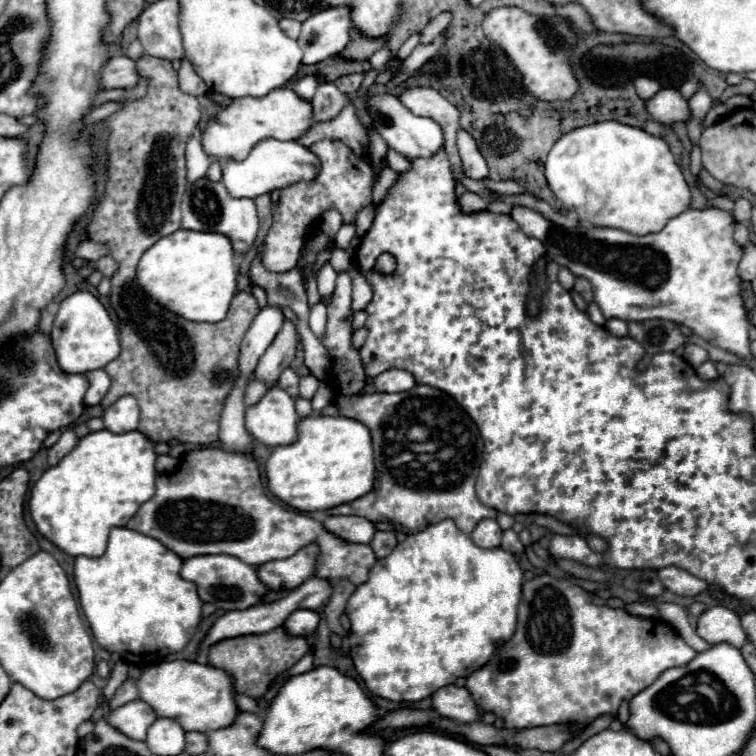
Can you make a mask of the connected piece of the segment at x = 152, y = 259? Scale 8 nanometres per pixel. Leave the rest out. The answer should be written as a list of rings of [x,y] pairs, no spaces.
[[[177,230],[149,248],[137,266],[137,282],[167,310],[193,322],[219,322],[237,294],[237,262],[231,240],[217,232]]]

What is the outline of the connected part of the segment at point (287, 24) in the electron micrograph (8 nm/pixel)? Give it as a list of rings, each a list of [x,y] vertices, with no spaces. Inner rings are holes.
[[[283,18],[283,20],[279,22],[279,26],[281,26],[281,30],[283,30],[289,38],[297,40],[297,36],[299,36],[299,32],[301,32],[301,22],[297,22],[297,20],[289,20],[289,18]]]

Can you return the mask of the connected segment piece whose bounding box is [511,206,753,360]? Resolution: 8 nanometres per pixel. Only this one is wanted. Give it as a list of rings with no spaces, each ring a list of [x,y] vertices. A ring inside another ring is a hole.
[[[517,206],[513,208],[513,220],[517,220],[519,228],[527,234],[527,236],[533,236],[537,240],[541,240],[547,248],[547,254],[551,260],[555,260],[559,266],[567,266],[575,276],[585,276],[591,286],[593,286],[593,294],[595,294],[595,302],[597,306],[601,308],[603,316],[605,318],[619,318],[619,320],[625,320],[625,322],[631,322],[631,320],[637,320],[637,322],[645,322],[645,320],[653,320],[653,318],[659,318],[659,320],[671,320],[675,324],[683,324],[687,328],[691,328],[697,336],[701,336],[703,340],[707,340],[709,344],[717,346],[717,348],[723,348],[727,352],[733,352],[737,358],[741,360],[753,360],[753,354],[751,354],[751,340],[749,340],[749,318],[747,318],[747,310],[745,310],[745,304],[743,304],[743,296],[741,296],[741,278],[739,278],[739,262],[741,262],[741,256],[743,256],[743,248],[735,242],[733,238],[733,232],[735,232],[735,218],[731,212],[725,212],[725,210],[719,210],[719,208],[703,208],[703,210],[687,210],[683,214],[679,214],[677,218],[669,220],[667,226],[657,232],[657,234],[649,234],[649,236],[635,236],[635,234],[629,234],[629,232],[623,232],[623,230],[613,230],[613,228],[597,228],[597,226],[575,226],[575,228],[563,228],[563,226],[557,226],[557,224],[551,224],[549,220],[545,220],[539,212],[531,210],[531,208],[523,208],[523,206]]]

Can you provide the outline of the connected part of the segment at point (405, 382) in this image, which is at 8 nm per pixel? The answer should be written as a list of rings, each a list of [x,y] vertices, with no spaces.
[[[391,368],[391,370],[385,370],[383,374],[379,374],[375,378],[375,386],[379,392],[405,392],[405,390],[411,390],[415,386],[415,378],[411,372],[407,370],[399,370],[399,368]]]

